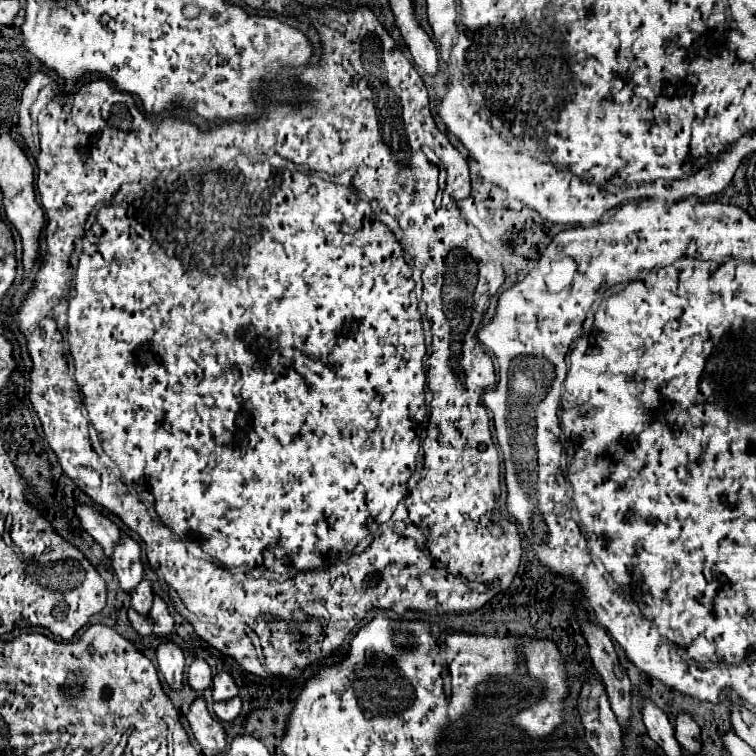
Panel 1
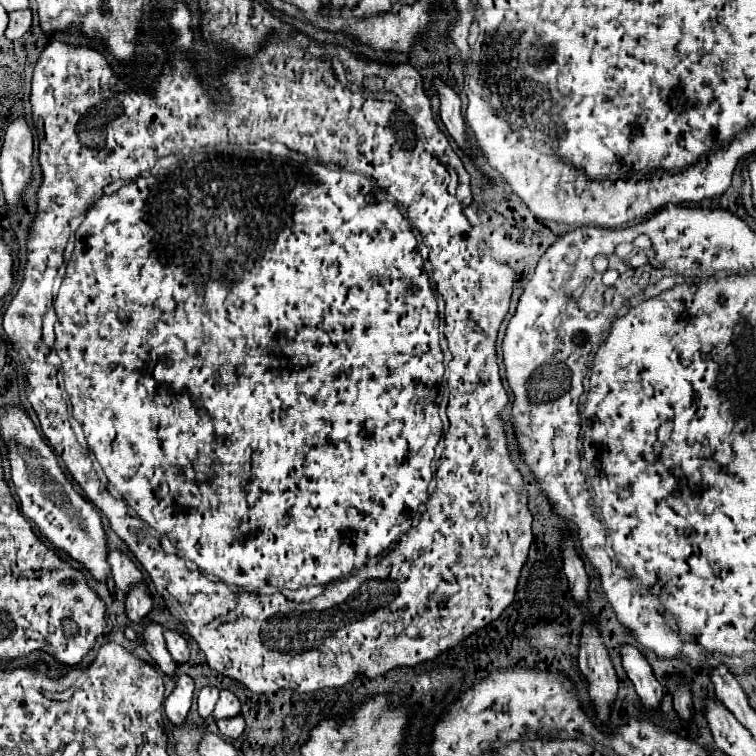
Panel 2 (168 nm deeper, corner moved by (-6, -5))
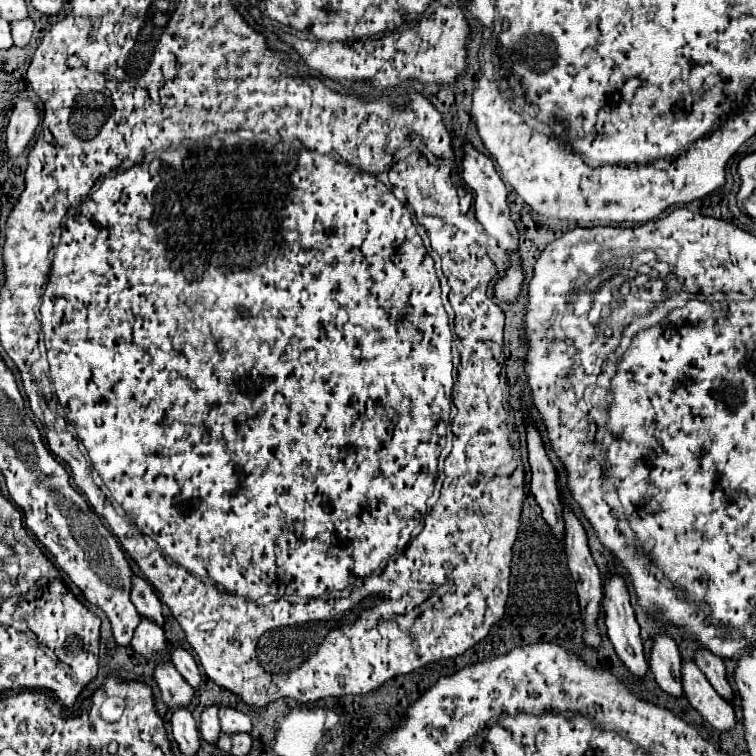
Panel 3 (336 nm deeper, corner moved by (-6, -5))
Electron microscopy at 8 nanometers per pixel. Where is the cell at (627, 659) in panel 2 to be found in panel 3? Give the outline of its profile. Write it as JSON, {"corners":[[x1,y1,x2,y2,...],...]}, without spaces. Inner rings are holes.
{"corners":[[614,574,608,576,604,582,604,600,602,600,602,608,606,614,606,628,608,628,608,638,616,648,618,658,626,664,626,668,630,670,630,674,642,678,648,672,648,660,644,656,644,646,642,646,642,638,640,638,640,628,638,622,634,618,634,608,630,604,630,596,624,584,624,578]]}

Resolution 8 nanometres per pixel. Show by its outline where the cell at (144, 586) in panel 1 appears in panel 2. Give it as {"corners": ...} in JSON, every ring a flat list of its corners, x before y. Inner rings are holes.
{"corners":[[150,622,150,626,146,626,146,632,144,632,144,648,148,650,148,654,152,656,152,660,160,668,160,672,164,672,166,676,174,676,176,662,172,660,168,648,164,644,164,636,162,636,160,624]]}

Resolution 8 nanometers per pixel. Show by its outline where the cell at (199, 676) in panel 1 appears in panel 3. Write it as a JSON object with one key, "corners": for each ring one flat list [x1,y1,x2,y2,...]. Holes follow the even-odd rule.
{"corners":[[208,706,202,716,200,716,200,734,206,742,216,744,220,732,220,722,218,722,218,706]]}

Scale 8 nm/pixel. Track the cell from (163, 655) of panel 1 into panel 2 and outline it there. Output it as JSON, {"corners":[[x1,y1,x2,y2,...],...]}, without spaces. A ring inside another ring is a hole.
{"corners":[[180,674,178,680,176,680,174,692,164,702,164,712,174,726,184,724,184,720,188,716,188,710,190,710,190,704,192,704,192,696,194,696,192,678,188,678,186,674]]}

